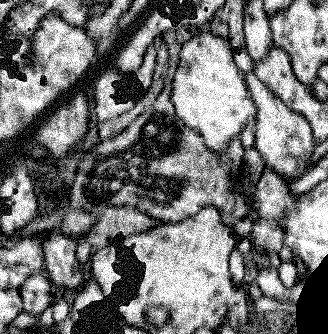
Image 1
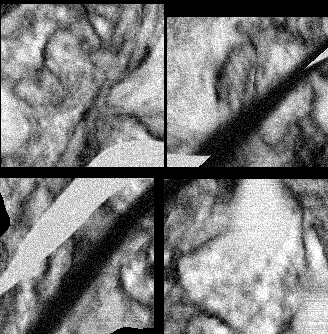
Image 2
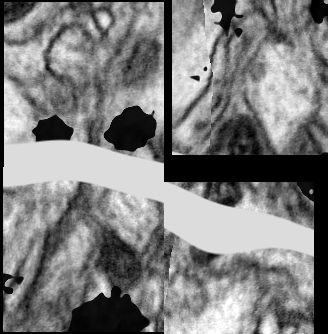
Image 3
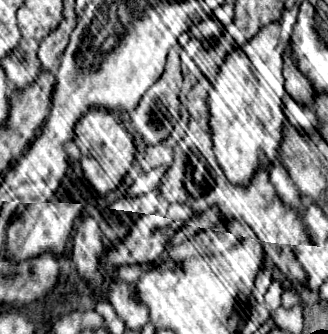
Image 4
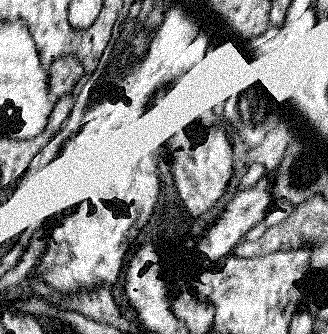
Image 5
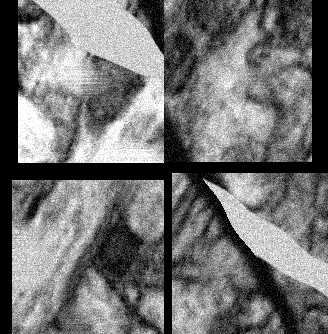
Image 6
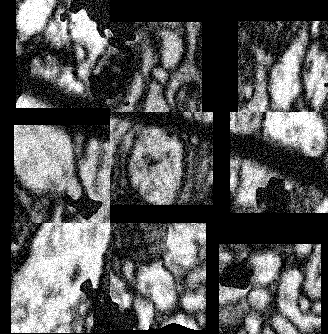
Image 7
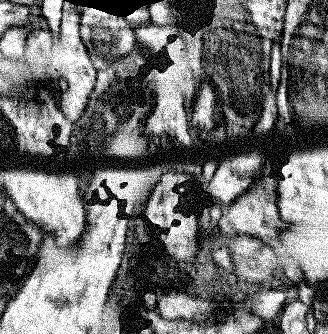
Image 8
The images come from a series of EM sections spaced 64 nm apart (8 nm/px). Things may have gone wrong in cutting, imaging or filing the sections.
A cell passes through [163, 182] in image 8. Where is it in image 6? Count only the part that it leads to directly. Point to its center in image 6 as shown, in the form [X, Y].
[159, 193]

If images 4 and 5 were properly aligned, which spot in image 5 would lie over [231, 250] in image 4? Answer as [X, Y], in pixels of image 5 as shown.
[294, 243]

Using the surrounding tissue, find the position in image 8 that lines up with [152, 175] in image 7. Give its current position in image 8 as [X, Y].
[160, 218]

